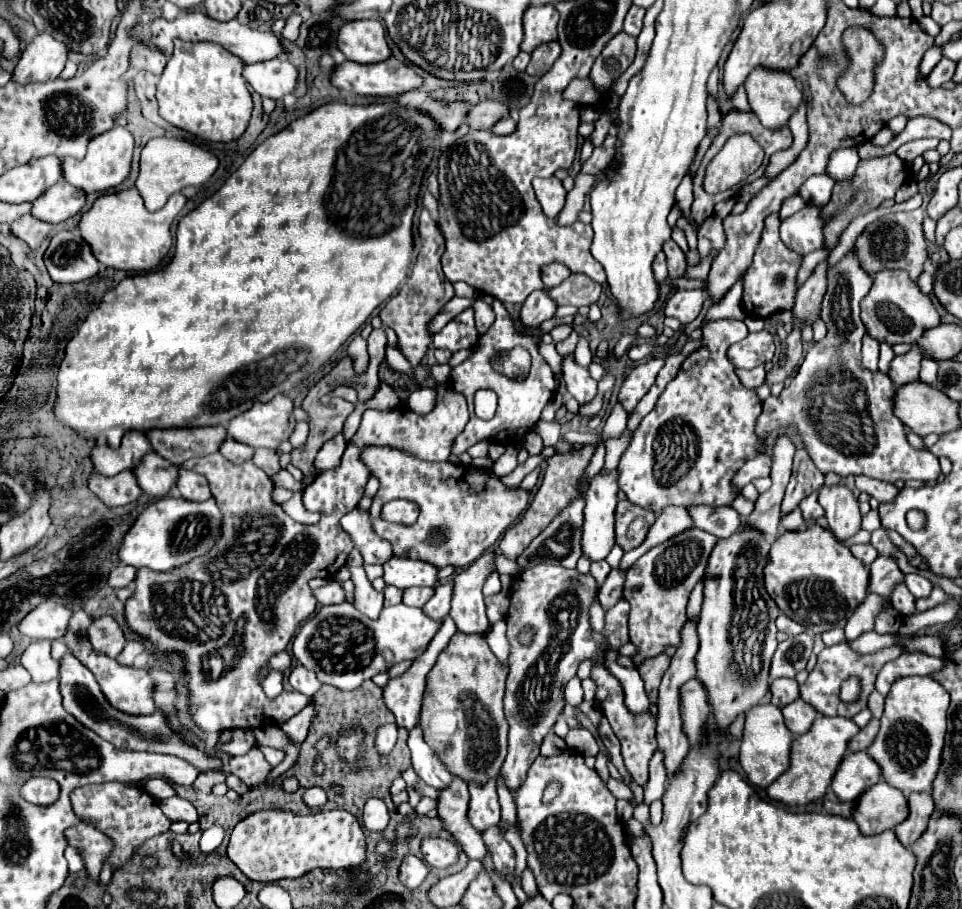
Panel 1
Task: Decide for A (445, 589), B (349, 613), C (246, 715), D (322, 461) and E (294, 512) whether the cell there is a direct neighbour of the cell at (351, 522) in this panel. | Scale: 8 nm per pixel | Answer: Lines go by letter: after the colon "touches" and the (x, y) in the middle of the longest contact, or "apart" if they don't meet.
A: apart
B: apart
C: touches (342, 526)
D: apart
E: apart

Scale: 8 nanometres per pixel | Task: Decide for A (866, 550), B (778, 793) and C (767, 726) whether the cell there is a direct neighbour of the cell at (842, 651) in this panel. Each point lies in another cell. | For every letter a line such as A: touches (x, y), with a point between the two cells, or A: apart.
A: apart
B: touches (835, 716)
C: apart

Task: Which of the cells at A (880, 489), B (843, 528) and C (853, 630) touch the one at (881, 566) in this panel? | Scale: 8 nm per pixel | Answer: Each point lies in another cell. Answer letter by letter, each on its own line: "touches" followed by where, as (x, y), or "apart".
A: apart
B: apart
C: touches (879, 596)

